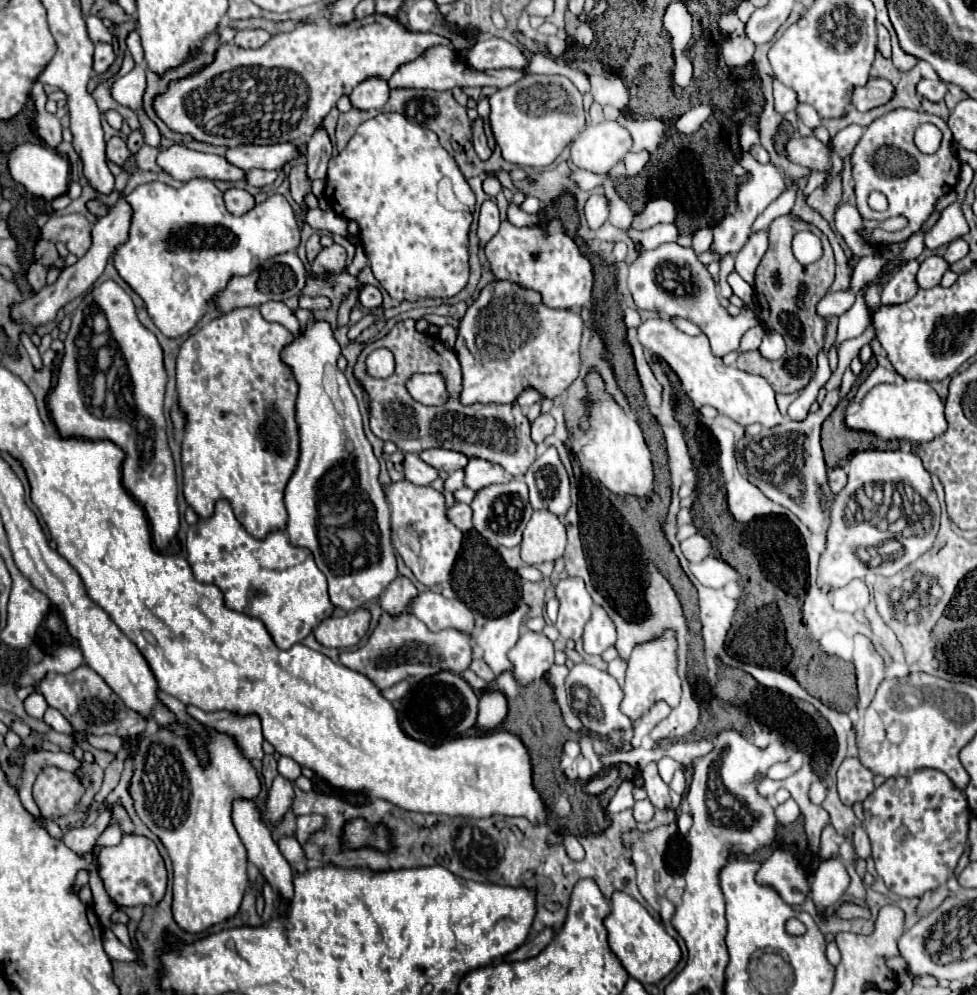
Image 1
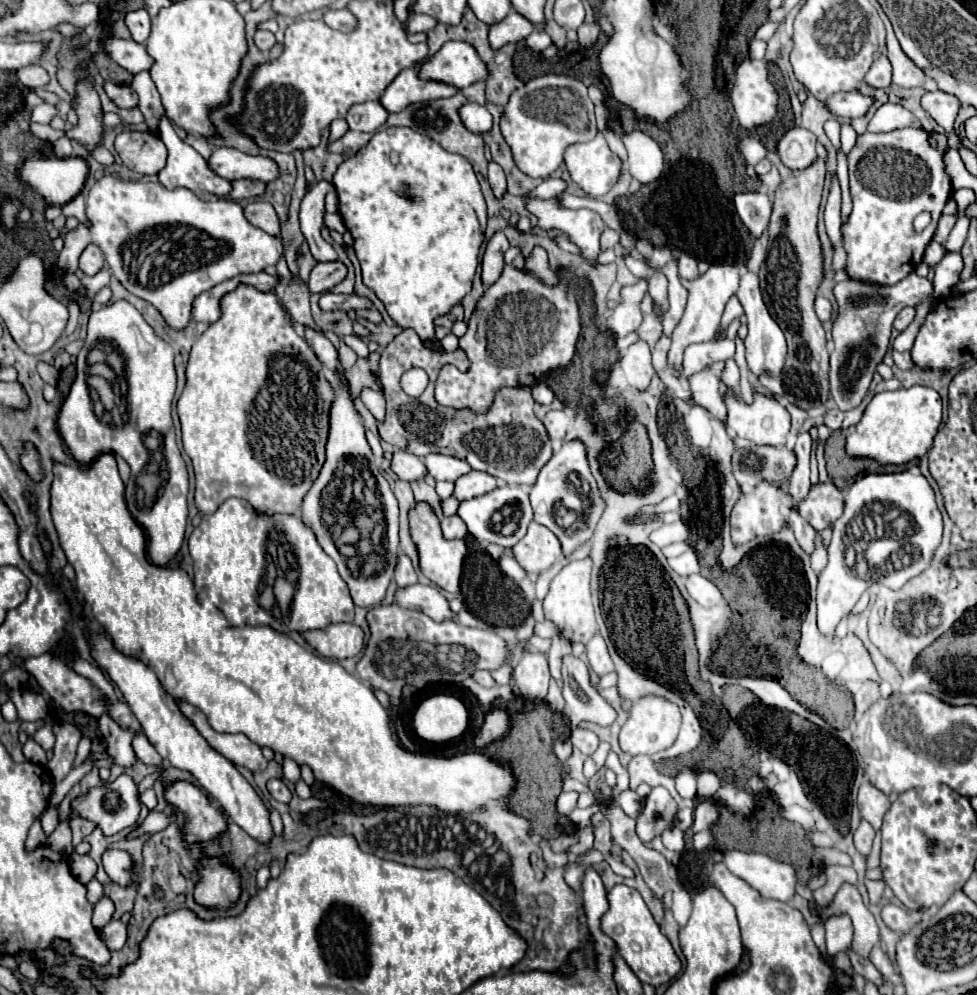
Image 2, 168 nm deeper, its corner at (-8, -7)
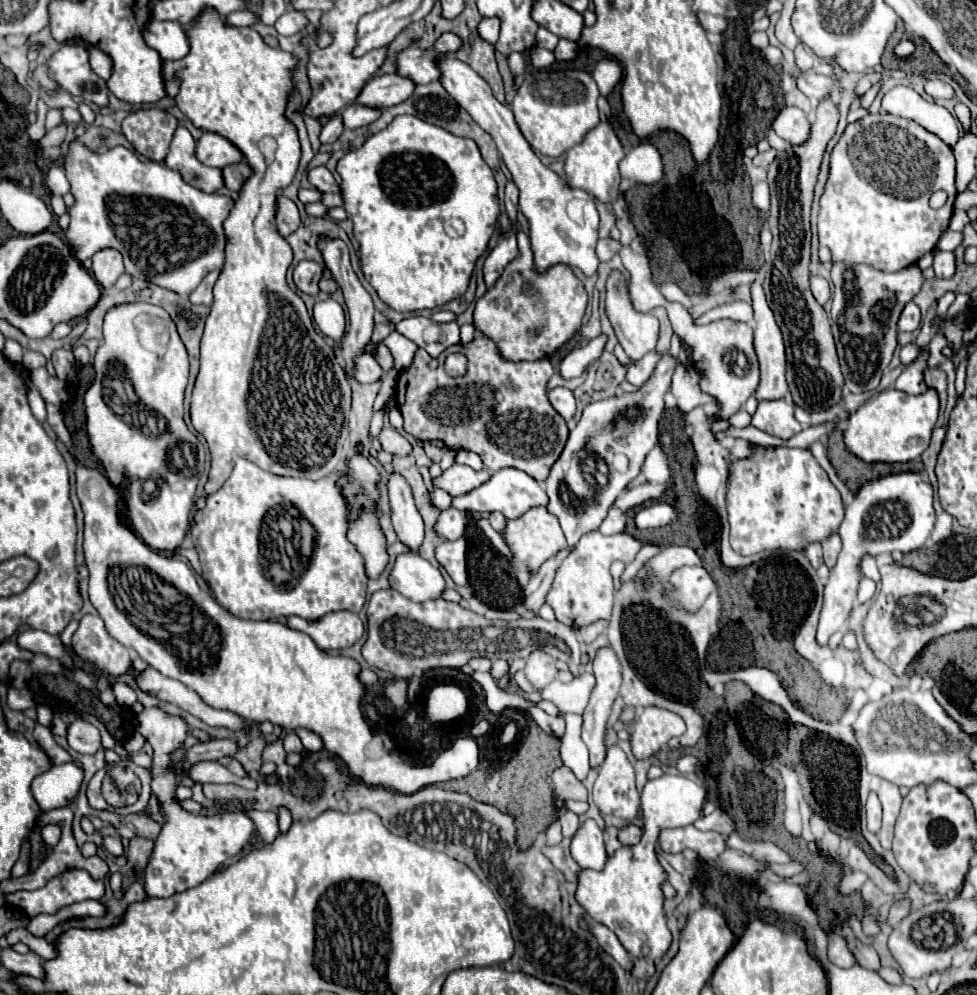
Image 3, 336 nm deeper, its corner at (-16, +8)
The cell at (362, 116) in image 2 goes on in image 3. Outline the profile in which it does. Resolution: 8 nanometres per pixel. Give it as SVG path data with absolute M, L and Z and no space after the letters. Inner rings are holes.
M352 103L346 109L342 109L342 119L344 119L344 127L346 129L358 129L358 127L366 127L372 121L376 121L380 117L382 109L376 107L368 107L368 105L360 105L360 103Z

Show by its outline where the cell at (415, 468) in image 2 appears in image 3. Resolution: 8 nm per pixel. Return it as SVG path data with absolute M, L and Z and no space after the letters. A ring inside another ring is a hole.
M384 427L380 433L380 441L382 441L382 449L398 455L398 457L406 457L412 453L412 445L408 443L408 439L404 435L400 435L396 429L392 427Z

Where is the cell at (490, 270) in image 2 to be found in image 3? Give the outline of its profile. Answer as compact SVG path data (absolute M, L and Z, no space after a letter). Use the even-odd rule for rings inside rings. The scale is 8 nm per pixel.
M510 231L504 239L500 239L500 243L490 251L490 255L484 261L484 281L488 287L492 287L496 283L496 279L500 277L500 273L504 271L504 267L518 257L518 245L516 245L516 233Z

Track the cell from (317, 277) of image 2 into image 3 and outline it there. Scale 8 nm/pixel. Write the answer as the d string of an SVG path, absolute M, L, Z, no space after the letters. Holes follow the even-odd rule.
M300 261L294 269L294 283L300 291L310 293L310 295L318 295L318 283L322 279L322 273L324 273L322 263Z

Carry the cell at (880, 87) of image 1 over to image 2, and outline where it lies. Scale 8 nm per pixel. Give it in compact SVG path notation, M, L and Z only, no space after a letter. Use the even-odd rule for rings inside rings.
M838 92L838 94L832 94L824 104L826 104L826 110L834 116L858 118L866 114L866 110L872 104L872 98L860 92Z

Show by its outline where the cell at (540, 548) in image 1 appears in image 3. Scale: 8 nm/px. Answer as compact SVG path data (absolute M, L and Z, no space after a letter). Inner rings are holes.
M532 507L530 511L526 511L522 517L518 517L516 521L508 521L506 525L506 535L504 541L510 545L510 549L514 551L512 557L512 565L518 569L532 569L536 571L548 557L556 555L560 549L566 547L566 539L564 533L556 521L556 517L552 517L546 507Z

